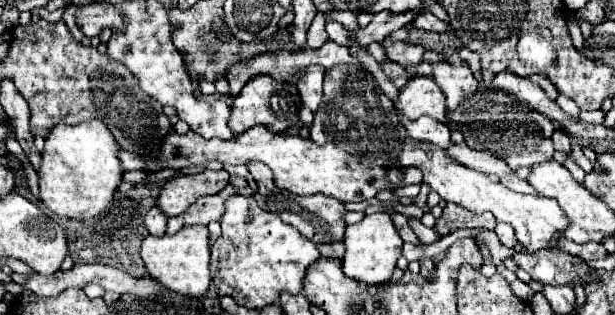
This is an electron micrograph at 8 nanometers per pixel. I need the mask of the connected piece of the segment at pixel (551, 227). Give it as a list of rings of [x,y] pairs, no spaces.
[[[407,138],[405,148],[399,156],[399,162],[405,168],[417,166],[423,172],[423,182],[427,182],[431,190],[437,190],[445,202],[453,202],[475,214],[491,212],[497,220],[511,224],[517,234],[519,244],[529,254],[545,250],[545,248],[553,248],[557,244],[557,240],[561,238],[561,232],[567,230],[567,226],[569,226],[569,220],[565,218],[563,210],[559,208],[559,204],[555,200],[549,200],[545,196],[511,192],[501,182],[491,182],[491,178],[487,174],[475,172],[457,162],[451,162],[441,148],[437,148],[429,142]]]

